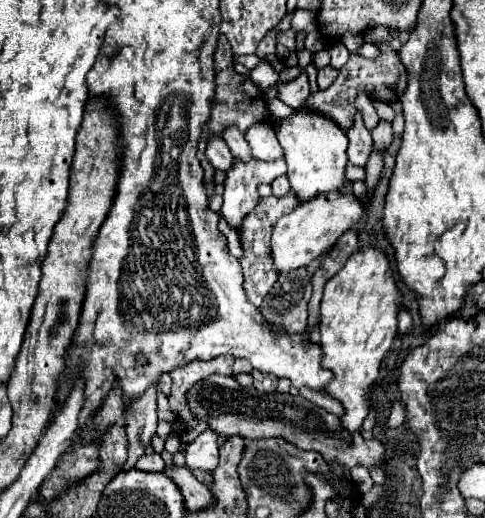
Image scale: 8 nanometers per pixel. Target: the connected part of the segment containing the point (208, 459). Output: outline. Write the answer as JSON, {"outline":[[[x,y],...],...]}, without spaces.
{"outline":[[[210,429],[200,433],[184,451],[186,465],[190,469],[208,469],[214,471],[218,465],[218,435]]]}

